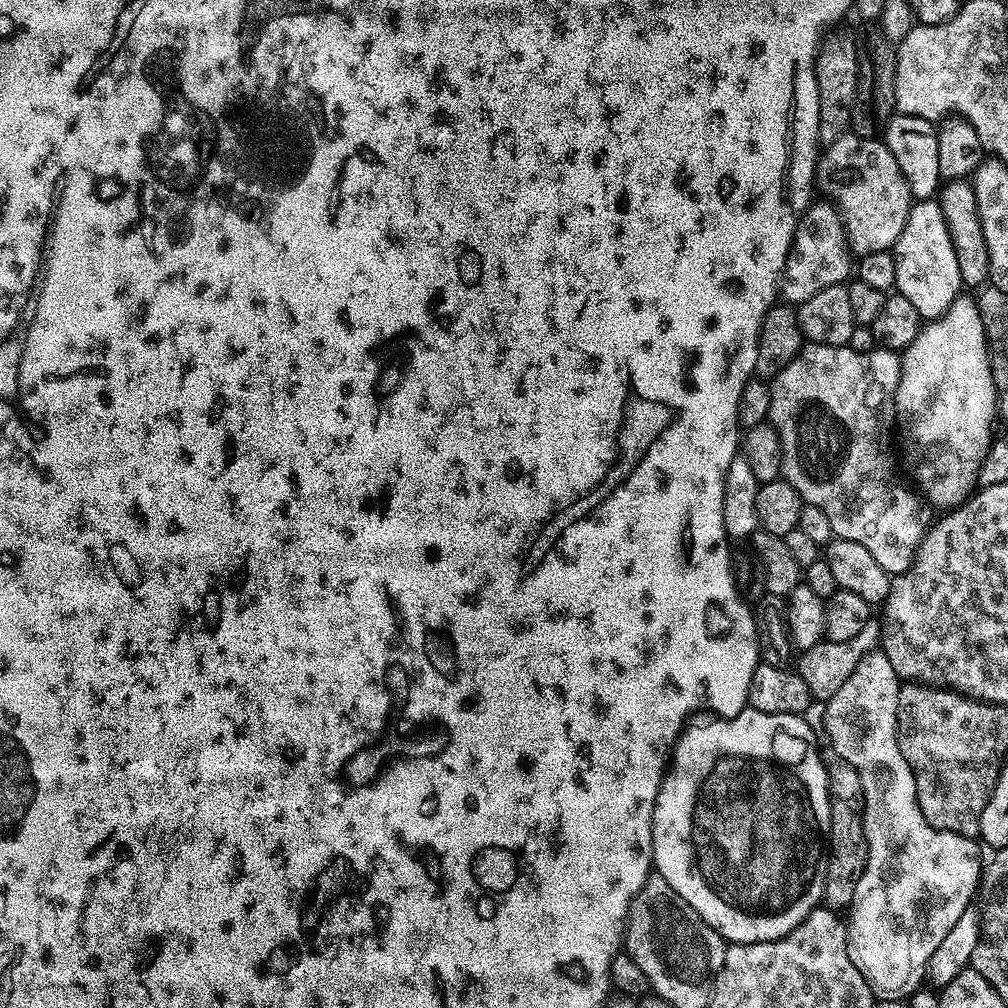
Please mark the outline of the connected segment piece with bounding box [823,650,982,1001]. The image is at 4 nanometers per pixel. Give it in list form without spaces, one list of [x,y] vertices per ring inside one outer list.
[[[873,650],[867,652],[860,659],[858,666],[854,666],[854,674],[850,674],[850,678],[846,678],[846,682],[842,682],[842,687],[827,700],[823,708],[824,732],[828,735],[829,742],[832,743],[829,744],[831,751],[836,752],[842,758],[846,758],[846,762],[850,762],[850,766],[854,766],[854,770],[858,770],[858,778],[862,782],[862,790],[864,791],[862,797],[862,815],[864,817],[864,833],[868,843],[868,861],[864,867],[862,878],[854,890],[854,898],[850,905],[850,911],[847,913],[849,916],[846,916],[850,962],[854,962],[858,974],[862,974],[862,978],[870,986],[870,990],[876,1000],[907,1001],[915,992],[921,991],[922,985],[925,983],[926,977],[924,971],[930,962],[930,954],[934,954],[934,950],[938,950],[938,946],[942,943],[942,938],[946,938],[946,934],[950,934],[950,930],[958,922],[958,918],[962,918],[962,914],[973,903],[972,895],[974,897],[977,895],[982,879],[982,860],[980,864],[981,845],[973,837],[954,834],[946,830],[938,830],[934,826],[930,826],[930,822],[926,822],[926,818],[918,806],[914,774],[902,754],[900,743],[898,742],[898,734],[896,733],[898,694],[900,693],[901,683],[902,681],[897,676],[894,666],[890,666],[890,658],[886,658],[886,654],[882,650]]]

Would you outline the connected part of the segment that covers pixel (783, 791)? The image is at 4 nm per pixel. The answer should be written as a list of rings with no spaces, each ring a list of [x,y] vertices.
[[[751,706],[736,716],[712,718],[709,724],[696,724],[685,727],[670,753],[670,763],[660,783],[658,798],[652,815],[652,863],[655,875],[666,878],[678,894],[725,941],[734,944],[757,944],[770,942],[790,934],[810,915],[815,908],[821,907],[824,899],[824,883],[828,877],[828,858],[830,849],[830,802],[828,796],[828,775],[824,769],[821,749],[816,749],[816,736],[803,715],[766,714]]]

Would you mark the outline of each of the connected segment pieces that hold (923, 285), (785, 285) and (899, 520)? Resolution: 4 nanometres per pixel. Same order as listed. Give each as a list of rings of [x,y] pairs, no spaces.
[[[939,199],[917,200],[913,203],[906,226],[902,226],[902,234],[898,234],[896,244],[890,251],[896,267],[895,291],[910,298],[921,318],[941,316],[961,295],[958,258],[954,258],[950,230],[946,230],[946,218],[942,218]]]
[[[823,203],[809,204],[808,209],[800,216],[800,222],[796,225],[796,233],[784,263],[778,292],[783,299],[785,296],[789,300],[785,301],[792,306],[806,302],[806,298],[814,298],[814,294],[818,294],[818,290],[826,290],[826,286],[844,284],[849,279],[848,271],[851,268],[853,271],[854,268],[840,214],[831,203]]]
[[[805,343],[801,347],[800,353],[777,376],[771,377],[770,410],[768,411],[768,420],[772,429],[778,434],[780,443],[780,453],[782,454],[780,475],[782,479],[790,486],[794,486],[794,490],[798,490],[798,494],[803,498],[805,504],[818,506],[818,510],[823,510],[826,513],[826,518],[830,518],[833,537],[858,542],[861,546],[866,546],[866,550],[870,550],[870,554],[878,561],[878,566],[882,566],[882,570],[886,570],[889,574],[899,574],[910,567],[912,560],[916,557],[920,540],[926,531],[926,523],[924,524],[923,518],[920,517],[921,497],[911,487],[909,487],[910,489],[903,488],[896,481],[896,476],[892,473],[892,456],[886,449],[880,448],[880,415],[887,408],[889,411],[893,407],[896,386],[900,377],[900,357],[900,352],[892,352],[888,348],[879,346],[868,352],[859,352],[847,346],[835,348],[834,346]]]

